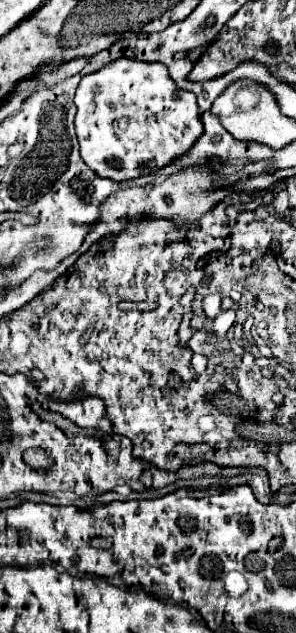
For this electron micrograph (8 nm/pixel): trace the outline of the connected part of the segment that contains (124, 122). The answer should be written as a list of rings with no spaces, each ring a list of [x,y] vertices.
[[[124,58],[116,60],[110,66],[84,76],[76,90],[74,102],[78,106],[74,124],[80,140],[80,156],[86,166],[92,168],[100,178],[108,178],[114,182],[136,180],[172,164],[174,160],[188,154],[188,150],[204,134],[196,96],[192,92],[178,90],[168,76],[168,68],[160,62],[148,64]]]

